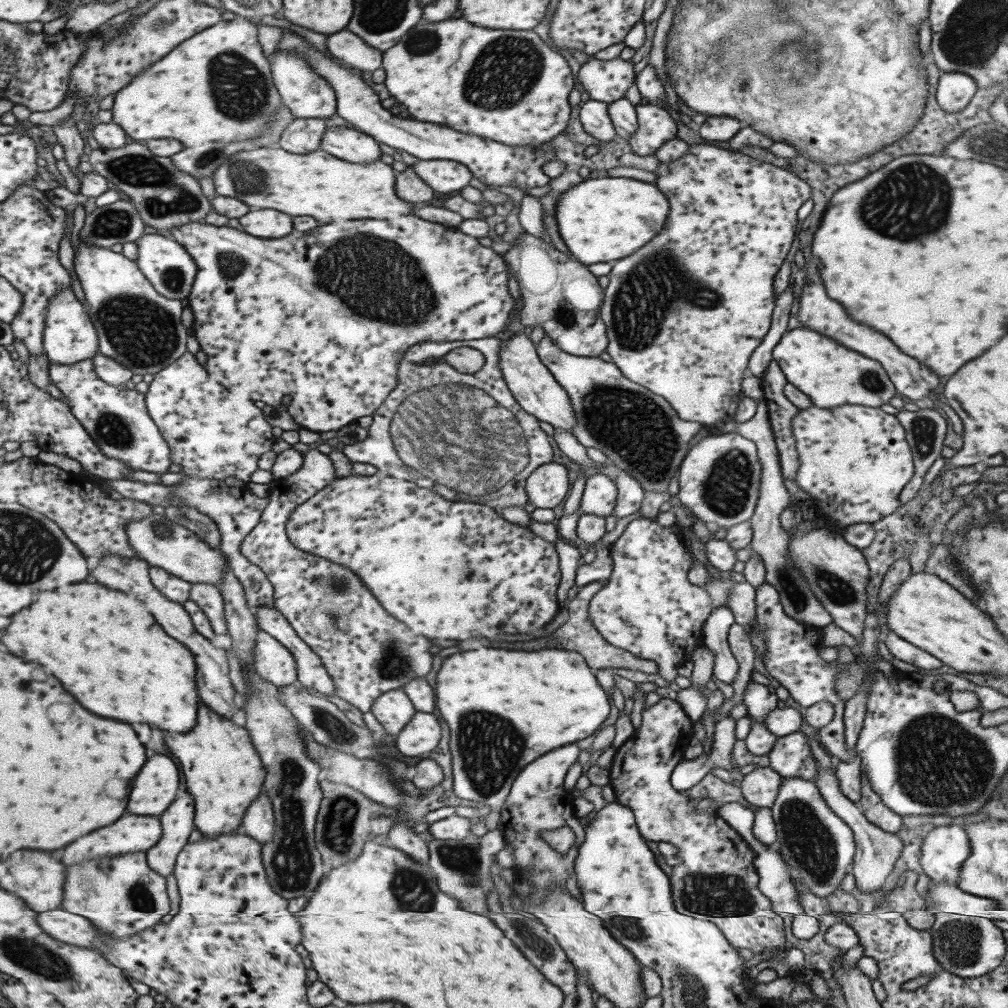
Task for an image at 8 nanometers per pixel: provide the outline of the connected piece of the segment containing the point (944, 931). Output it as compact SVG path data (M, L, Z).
M938 912L929 929L932 940L932 952L943 970L959 976L961 979L976 978L998 967L1005 954L1005 941L1001 930L993 921L985 918L970 918L952 913Z

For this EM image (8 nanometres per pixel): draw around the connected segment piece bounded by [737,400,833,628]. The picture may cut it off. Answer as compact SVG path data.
M756 400L755 402L755 414L753 414L747 422L737 424L737 434L751 440L751 442L755 444L757 459L759 459L759 465L761 465L761 476L759 476L759 497L756 501L753 515L749 518L753 534L751 534L750 544L747 547L749 547L751 551L757 553L764 562L765 583L773 586L773 588L778 592L779 602L781 603L785 615L790 616L791 619L805 623L806 625L823 628L833 622L833 620L831 620L829 613L821 607L821 603L817 601L815 595L811 593L811 589L809 589L807 581L803 579L801 571L793 567L793 563L791 563L791 559L789 559L789 553L787 553L787 535L783 534L783 529L781 529L778 516L785 508L791 505L791 497L789 496L787 489L783 486L782 473L780 472L780 464L777 460L776 447L774 446L774 441L768 424L769 420L766 402L764 400Z

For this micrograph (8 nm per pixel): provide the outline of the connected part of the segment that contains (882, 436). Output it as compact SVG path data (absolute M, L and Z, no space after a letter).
M849 404L831 409L812 405L807 409L799 409L797 415L791 419L791 435L798 462L795 484L809 496L815 511L815 520L823 518L823 524L829 527L829 531L840 534L849 524L873 524L898 508L898 495L913 476L911 453L903 428L898 423L895 416L885 414L879 407Z

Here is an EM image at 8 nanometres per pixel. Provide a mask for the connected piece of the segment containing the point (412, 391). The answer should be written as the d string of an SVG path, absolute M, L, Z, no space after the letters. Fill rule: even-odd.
M498 337L485 338L478 340L475 345L479 352L483 355L484 364L478 372L472 374L462 374L454 370L449 364L445 363L443 357L450 351L450 345L444 342L422 342L413 344L403 352L403 358L399 360L396 376L396 386L391 393L383 400L383 403L371 414L371 425L366 428L367 437L361 442L355 444L347 444L341 448L341 452L348 458L350 462L361 462L371 464L377 468L379 474L385 474L395 477L396 479L405 480L405 482L413 482L417 488L423 488L429 482L438 482L439 484L449 486L457 491L455 500L473 502L475 504L485 504L496 511L503 507L517 506L523 508L526 502L526 494L524 491L525 480L531 471L545 463L551 461L552 450L547 434L539 428L539 421L530 414L525 413L519 404L513 399L509 393L499 369L499 361L497 361L497 352L499 352L499 344L501 339Z

